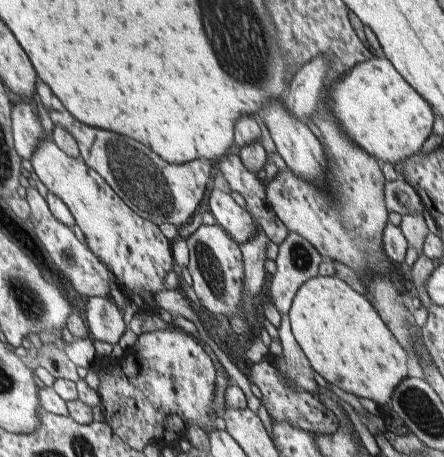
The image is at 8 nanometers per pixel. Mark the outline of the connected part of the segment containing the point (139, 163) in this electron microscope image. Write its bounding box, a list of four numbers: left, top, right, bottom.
[37,79,212,229]

